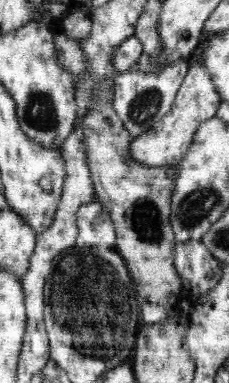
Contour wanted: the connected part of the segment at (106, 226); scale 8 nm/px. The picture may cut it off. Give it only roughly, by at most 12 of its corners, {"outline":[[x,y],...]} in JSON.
{"outline":[[99,199],[77,210],[77,246],[115,250],[115,227]]}

